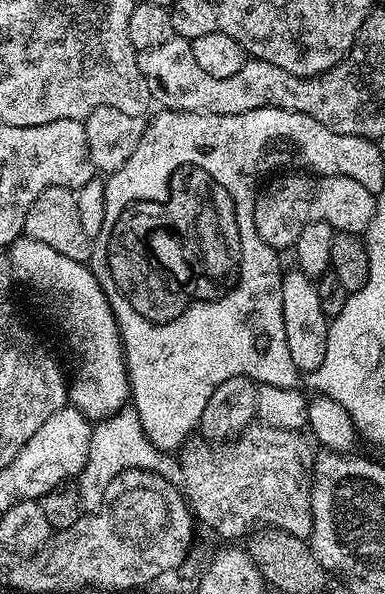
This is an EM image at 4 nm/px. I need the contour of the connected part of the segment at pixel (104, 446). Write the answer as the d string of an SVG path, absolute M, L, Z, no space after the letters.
M128 405L109 416L108 419L98 420L91 428L89 457L85 457L85 469L81 469L77 477L80 508L87 513L101 509L105 489L109 489L109 481L113 481L117 473L134 467L154 468L156 466L154 463L158 459L161 459L161 453L147 440L134 407Z

